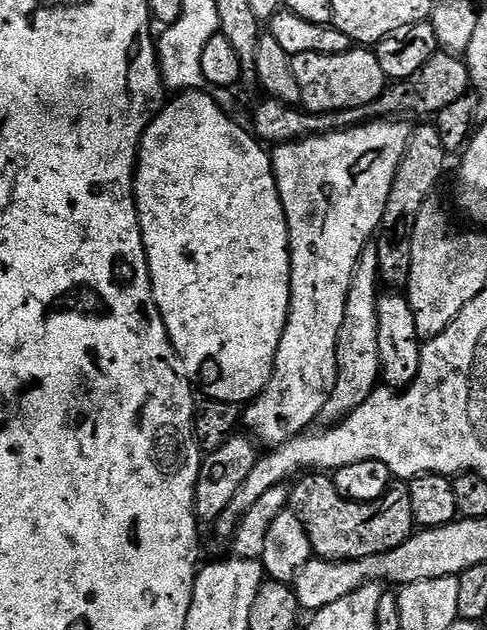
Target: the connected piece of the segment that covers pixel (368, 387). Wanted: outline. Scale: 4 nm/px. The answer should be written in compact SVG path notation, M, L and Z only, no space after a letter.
M369 244L353 268L353 281L349 283L349 296L345 300L345 320L337 336L337 384L333 384L331 399L325 404L321 418L334 424L352 414L380 385L378 356L378 300L381 295L377 245Z

